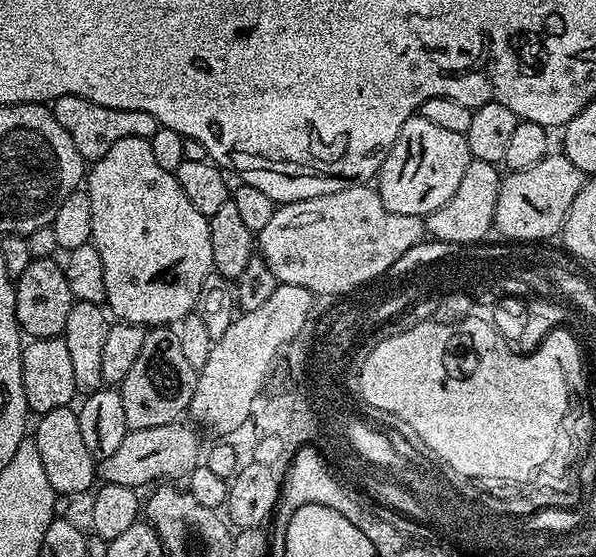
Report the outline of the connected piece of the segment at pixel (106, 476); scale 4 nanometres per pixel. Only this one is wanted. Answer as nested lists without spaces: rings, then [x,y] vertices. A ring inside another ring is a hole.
[[[176,420],[164,427],[144,427],[127,431],[120,447],[116,447],[112,455],[101,458],[97,462],[97,476],[105,483],[120,483],[120,487],[133,489],[143,487],[142,485],[153,486],[163,479],[189,477],[190,472],[200,464],[204,444],[202,445],[201,439],[198,438],[199,430],[193,424],[182,424],[181,420]]]

